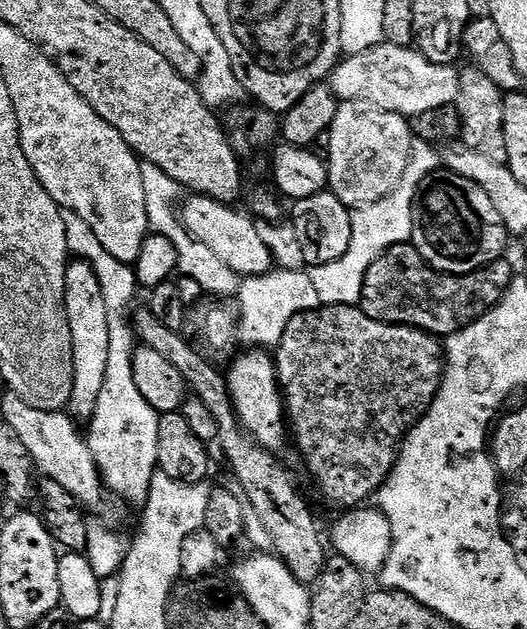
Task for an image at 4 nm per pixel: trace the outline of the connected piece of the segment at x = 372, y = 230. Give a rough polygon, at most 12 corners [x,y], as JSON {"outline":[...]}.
{"outline":[[414,138],[405,177],[351,214],[337,261],[308,273],[324,306],[358,306],[377,257],[412,235],[420,183],[442,166]]}

